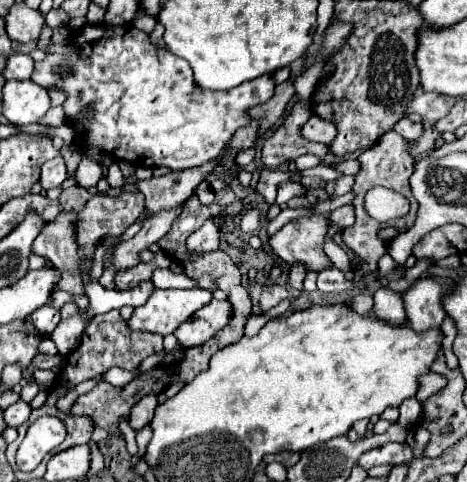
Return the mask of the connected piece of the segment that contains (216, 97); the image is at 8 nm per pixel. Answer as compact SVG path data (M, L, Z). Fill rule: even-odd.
M86 24L82 30L74 32L74 46L76 46L76 54L72 56L60 56L60 54L48 54L42 62L36 62L34 64L34 74L32 74L32 82L44 86L44 88L60 88L68 94L68 100L64 102L64 112L66 112L66 118L68 122L76 122L80 110L84 106L92 106L92 116L88 116L84 120L84 126L86 130L84 132L76 132L76 140L82 142L88 140L90 144L94 146L100 146L104 152L108 152L112 158L126 158L128 162L134 162L134 164L140 164L140 166L170 166L170 170L182 170L182 168L196 168L196 166L202 166L206 162L212 162L212 160L218 160L218 164L228 172L228 174L236 174L240 168L238 168L238 162L236 162L236 156L238 156L238 150L230 146L234 134L238 128L244 128L244 126L250 126L252 118L248 114L248 108L252 106L258 106L258 104L264 104L268 102L272 96L274 96L274 74L264 74L260 78L254 78L252 82L244 82L232 90L226 90L226 92L212 92L212 90L206 90L206 88L200 88L198 84L194 84L192 80L192 70L188 66L188 62L176 58L174 54L170 54L168 50L158 50L152 42L150 42L150 36L138 28L134 28L132 24L128 26L116 26L116 28L110 28L110 26L92 26L92 24Z

